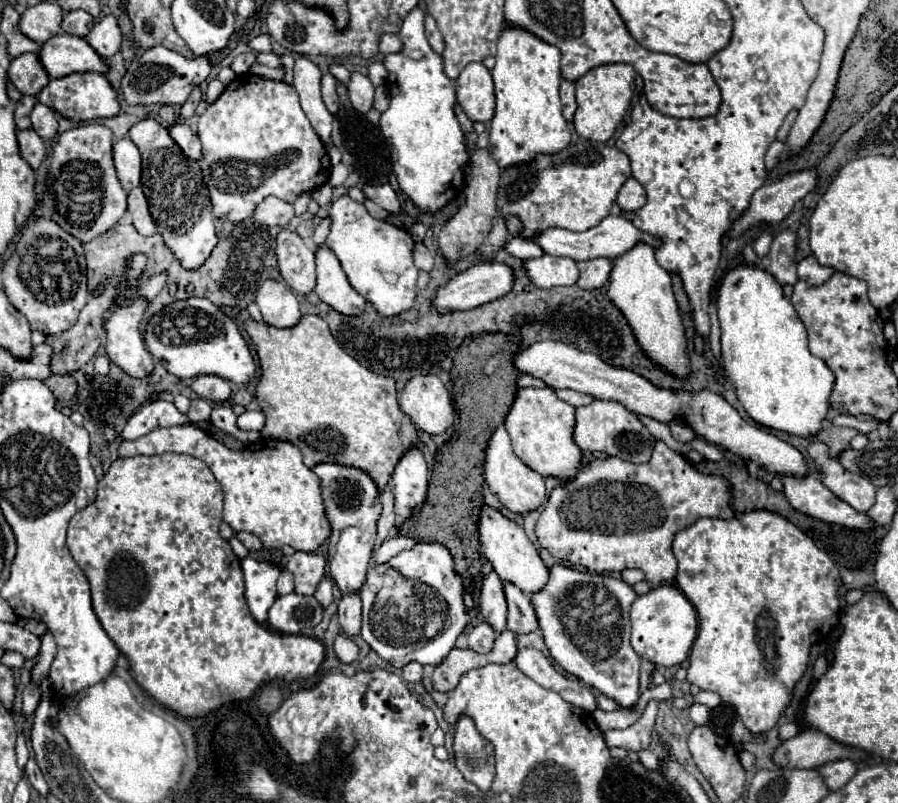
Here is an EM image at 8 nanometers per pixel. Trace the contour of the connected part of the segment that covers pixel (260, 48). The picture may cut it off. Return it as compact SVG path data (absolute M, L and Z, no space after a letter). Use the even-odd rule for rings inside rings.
M259 35L259 37L255 37L255 39L251 39L248 43L249 46L258 53L269 53L272 52L271 41L269 41L269 35Z

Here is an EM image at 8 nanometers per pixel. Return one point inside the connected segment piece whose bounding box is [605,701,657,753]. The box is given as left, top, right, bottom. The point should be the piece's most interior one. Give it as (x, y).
(637, 737)

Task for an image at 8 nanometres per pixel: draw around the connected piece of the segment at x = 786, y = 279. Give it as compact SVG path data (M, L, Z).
M783 231L773 239L769 255L765 255L757 267L771 273L781 285L795 285L797 281L797 233Z

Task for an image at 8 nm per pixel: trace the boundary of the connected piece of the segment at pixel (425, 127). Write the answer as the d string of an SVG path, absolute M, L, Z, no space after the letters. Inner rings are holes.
M421 7L411 9L397 33L403 49L385 55L383 59L383 65L389 71L387 89L391 103L379 119L379 127L393 147L391 163L401 191L407 193L417 207L435 213L461 191L463 169L469 157L455 115L455 83L443 73L443 57L429 47L423 19L425 11Z

